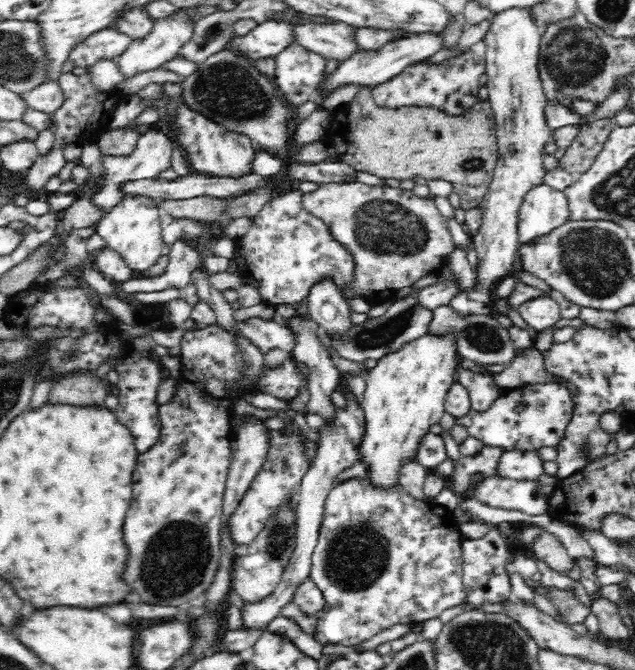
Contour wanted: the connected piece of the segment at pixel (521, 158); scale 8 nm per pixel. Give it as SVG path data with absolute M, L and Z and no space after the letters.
M512 8L494 15L493 18L494 24L484 38L487 46L484 74L489 93L487 101L495 116L499 159L493 179L479 204L482 224L471 237L471 247L477 251L479 259L475 270L479 285L469 291L459 291L449 304L462 316L493 315L492 304L495 297L492 290L504 274L512 272L512 264L522 245L517 234L519 212L529 192L544 184L547 170L542 165L542 154L552 136L545 115L549 101L539 71L541 32L533 24L534 20L526 8Z

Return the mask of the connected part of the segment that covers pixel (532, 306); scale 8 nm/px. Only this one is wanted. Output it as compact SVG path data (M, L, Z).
M548 294L528 300L517 309L526 324L538 332L554 326L561 318L560 305Z

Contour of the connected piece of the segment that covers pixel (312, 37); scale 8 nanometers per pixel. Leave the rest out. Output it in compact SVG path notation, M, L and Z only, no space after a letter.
M339 21L332 24L306 22L293 26L292 43L342 62L359 51L352 34L353 28Z

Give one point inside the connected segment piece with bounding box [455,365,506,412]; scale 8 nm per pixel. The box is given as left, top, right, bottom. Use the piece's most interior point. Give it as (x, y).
(483, 390)

